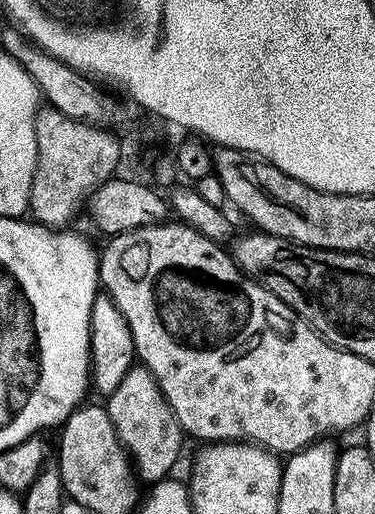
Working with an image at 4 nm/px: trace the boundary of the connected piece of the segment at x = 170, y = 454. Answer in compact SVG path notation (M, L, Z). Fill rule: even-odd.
M133 364L132 369L122 375L122 383L118 383L118 387L107 394L106 408L120 444L128 451L137 478L147 483L167 478L180 457L186 434L174 411L166 403L152 372L144 365Z

